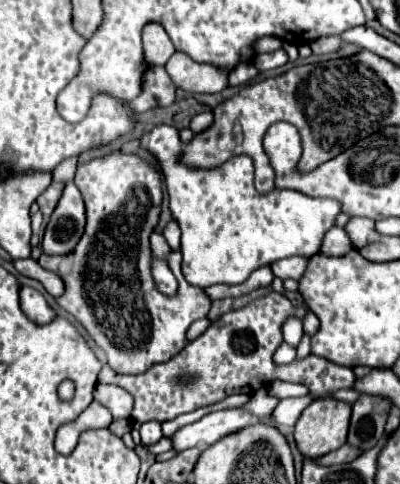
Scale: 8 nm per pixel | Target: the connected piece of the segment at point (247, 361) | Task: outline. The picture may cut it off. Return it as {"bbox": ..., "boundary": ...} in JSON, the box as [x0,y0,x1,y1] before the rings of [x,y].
{"bbox":[98,292,355,424],"boundary":[[[271,292],[245,308],[223,314],[169,362],[155,364],[139,375],[119,375],[105,364],[98,375],[98,383],[125,388],[135,400],[131,418],[139,424],[147,420],[165,422],[177,414],[211,406],[233,394],[253,394],[273,380],[303,384],[315,398],[329,398],[335,390],[353,388],[355,374],[352,368],[333,364],[315,354],[301,360],[297,358],[287,366],[277,366],[273,362],[275,350],[283,342],[281,324],[291,312],[291,302],[283,294]]]}

